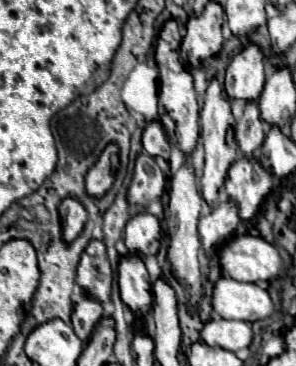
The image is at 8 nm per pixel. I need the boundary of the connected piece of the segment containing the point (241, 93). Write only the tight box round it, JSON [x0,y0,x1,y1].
[225,44,263,102]

